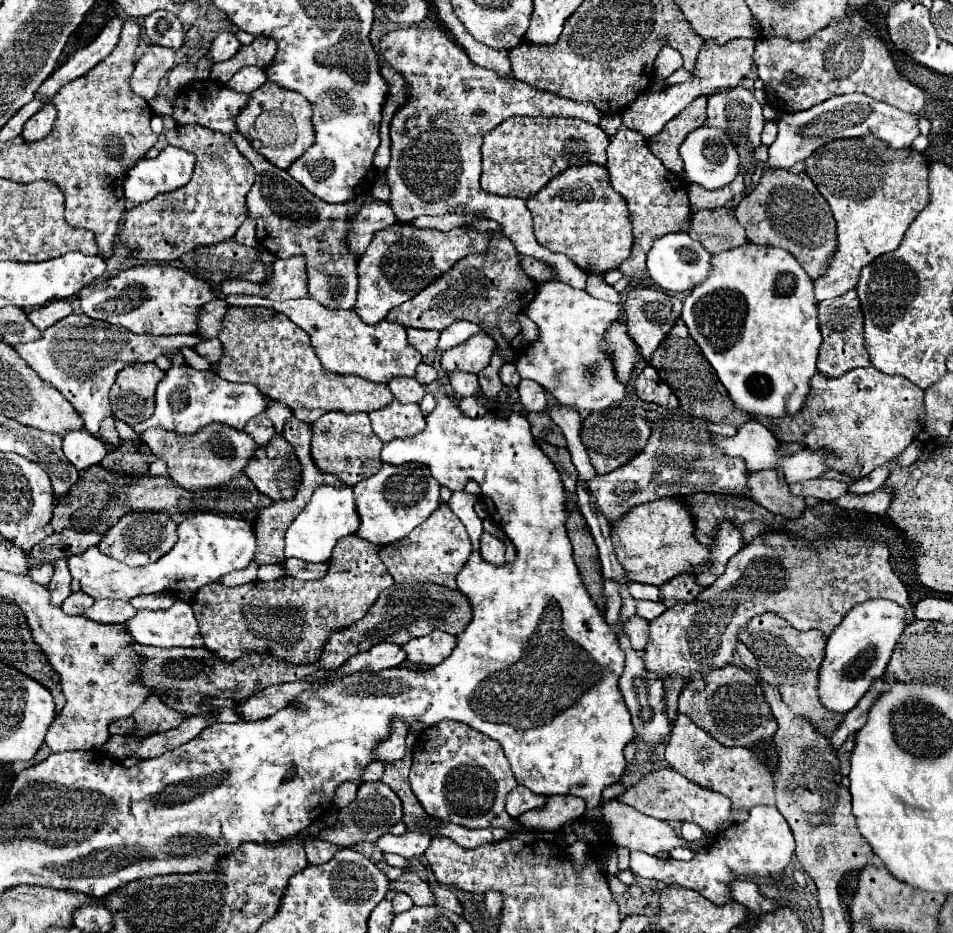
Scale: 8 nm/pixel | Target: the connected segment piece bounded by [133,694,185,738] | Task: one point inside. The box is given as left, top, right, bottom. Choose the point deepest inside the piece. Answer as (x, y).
(155, 715)

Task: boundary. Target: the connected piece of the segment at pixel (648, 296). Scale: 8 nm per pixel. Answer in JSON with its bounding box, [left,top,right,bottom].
[623,288,683,362]

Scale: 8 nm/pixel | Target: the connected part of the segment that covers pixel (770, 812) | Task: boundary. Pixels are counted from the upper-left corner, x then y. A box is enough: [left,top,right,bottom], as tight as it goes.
[631,806,793,906]

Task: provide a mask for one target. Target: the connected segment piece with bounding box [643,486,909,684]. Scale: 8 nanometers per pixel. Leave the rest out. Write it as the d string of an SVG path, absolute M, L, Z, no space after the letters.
M883 486L869 494L845 494L843 498L837 498L833 504L847 510L847 522L841 524L843 528L837 530L837 534L831 536L831 540L821 542L817 548L809 548L803 540L791 538L789 534L781 532L767 532L759 538L755 538L751 544L743 546L727 564L725 572L709 586L709 590L703 590L693 604L677 604L669 610L665 610L659 618L651 620L651 634L649 644L643 652L645 668L657 676L679 676L685 678L685 684L693 680L695 674L709 674L715 668L733 664L733 654L739 642L741 630L745 630L747 622L765 612L775 612L781 618L789 620L797 630L809 630L817 628L825 636L833 632L833 628L841 622L843 614L849 612L859 602L865 602L869 598L889 598L899 602L901 606L909 608L907 590L899 576L893 572L889 564L889 548L883 542L875 542L867 538L859 528L859 523L851 517L851 510L863 510L863 512L887 512L889 504L893 500L893 486Z

